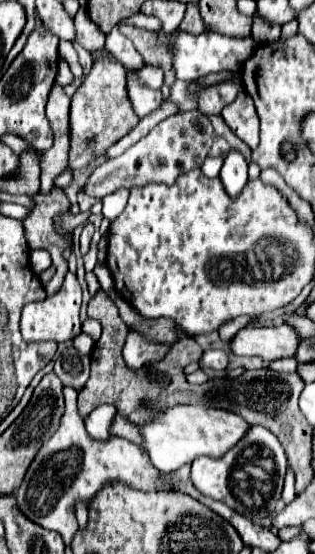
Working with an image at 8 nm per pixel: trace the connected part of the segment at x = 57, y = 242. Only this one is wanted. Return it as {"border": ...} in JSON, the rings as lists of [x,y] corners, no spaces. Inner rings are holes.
{"border":[[[54,187],[48,195],[42,195],[42,193],[34,195],[34,201],[36,201],[34,209],[30,211],[30,215],[28,215],[22,223],[24,223],[24,229],[26,229],[26,241],[28,241],[30,249],[46,249],[46,251],[52,255],[52,263],[54,263],[54,267],[56,267],[56,273],[54,273],[54,277],[46,283],[46,293],[48,293],[48,295],[54,295],[54,293],[62,287],[64,275],[68,273],[68,263],[66,263],[66,259],[62,257],[62,253],[64,253],[64,249],[68,249],[68,247],[74,245],[74,237],[72,237],[72,235],[62,235],[62,233],[56,231],[54,217],[56,217],[56,215],[62,215],[62,213],[68,213],[68,211],[70,211],[70,201],[68,201],[68,197],[64,195],[64,191],[62,191],[60,187]]]}

